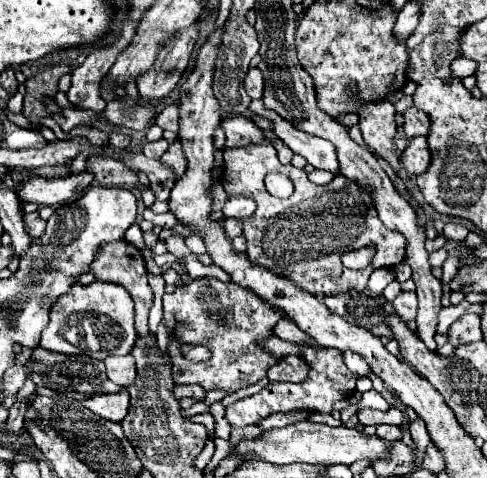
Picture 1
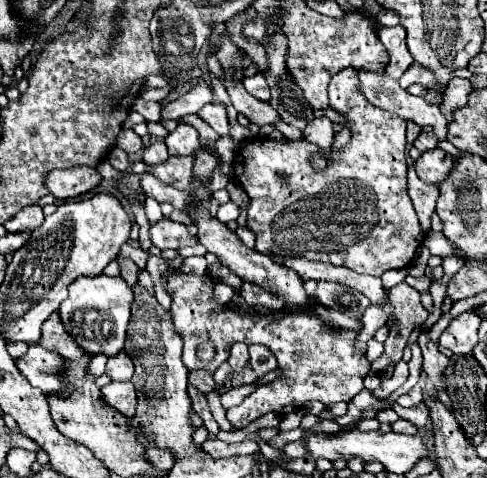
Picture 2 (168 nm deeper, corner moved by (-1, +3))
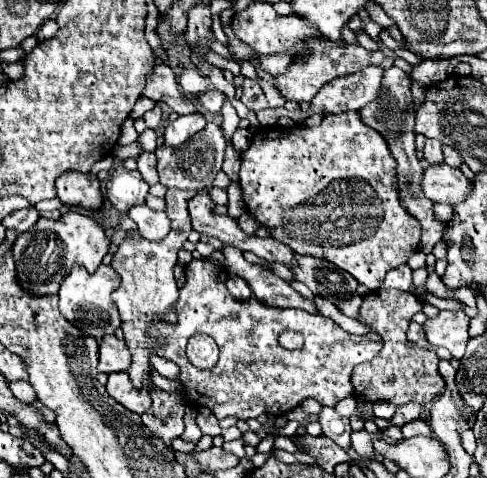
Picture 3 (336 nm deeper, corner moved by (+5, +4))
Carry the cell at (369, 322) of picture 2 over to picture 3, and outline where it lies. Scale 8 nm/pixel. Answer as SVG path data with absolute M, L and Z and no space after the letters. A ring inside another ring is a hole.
M401 265L397 269L391 269L385 275L385 281L381 285L383 289L399 289L399 291L409 291L411 287L411 267L409 265Z

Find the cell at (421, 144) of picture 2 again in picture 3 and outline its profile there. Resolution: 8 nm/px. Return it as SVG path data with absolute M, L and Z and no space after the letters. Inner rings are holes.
M427 139L425 147L423 147L423 157L429 163L441 163L443 161L443 153L441 153L441 143L437 139Z

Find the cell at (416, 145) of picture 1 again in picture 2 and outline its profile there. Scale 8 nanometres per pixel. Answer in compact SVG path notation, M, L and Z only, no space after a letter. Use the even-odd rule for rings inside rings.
M435 148L429 152L423 152L421 158L415 162L417 176L427 184L441 184L451 174L451 168L455 166L455 160L451 154Z

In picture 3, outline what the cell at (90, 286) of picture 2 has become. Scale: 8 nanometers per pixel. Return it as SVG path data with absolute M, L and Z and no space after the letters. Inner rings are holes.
M99 265L95 273L87 273L85 267L73 267L73 271L63 279L59 287L59 311L79 331L101 341L105 335L113 335L121 325L119 311L111 301L111 293L117 287L119 287L117 273L109 265Z

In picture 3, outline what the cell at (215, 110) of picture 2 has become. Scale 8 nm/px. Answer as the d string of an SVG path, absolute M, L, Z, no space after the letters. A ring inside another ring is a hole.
M165 63L155 65L155 71L149 77L151 79L145 83L145 89L143 89L145 97L149 97L153 101L165 101L179 115L197 113L197 107L191 103L191 99L185 97L185 93L181 93L181 89L177 85L177 77L169 65L165 65Z

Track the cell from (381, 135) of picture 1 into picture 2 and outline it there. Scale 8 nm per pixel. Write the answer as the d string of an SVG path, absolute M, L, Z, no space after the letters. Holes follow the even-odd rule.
M345 68L343 72L335 74L329 82L329 104L333 110L337 110L343 118L345 118L345 124L333 124L333 132L341 132L341 130L349 130L351 132L351 140L349 144L345 144L341 150L335 150L331 146L329 154L321 148L321 146L315 146L311 142L277 142L277 140L265 140L265 138L259 138L259 140L253 140L247 148L243 148L239 152L239 156L235 158L235 178L237 182L241 184L241 188L247 192L249 200L251 200L251 208L247 212L247 224L249 228L255 232L255 242L257 242L257 250L261 254L273 254L273 256L295 256L295 258L307 258L307 260L321 260L321 262L331 262L335 266L345 266L345 268L351 268L359 274L369 274L369 276L381 276L383 272L387 270L393 270L393 268L407 268L413 258L415 258L415 252L417 248L423 244L423 238L425 238L425 232L421 230L419 226L419 220L417 220L417 214L415 214L415 208L411 204L411 198L407 194L407 156L405 156L405 120L401 116L395 116L393 112L387 112L387 110L379 110L375 108L373 104L369 104L365 100L365 96L359 92L359 78L357 78L357 70L355 68ZM315 152L321 152L327 160L327 166L323 170L315 170L311 166L311 156Z

